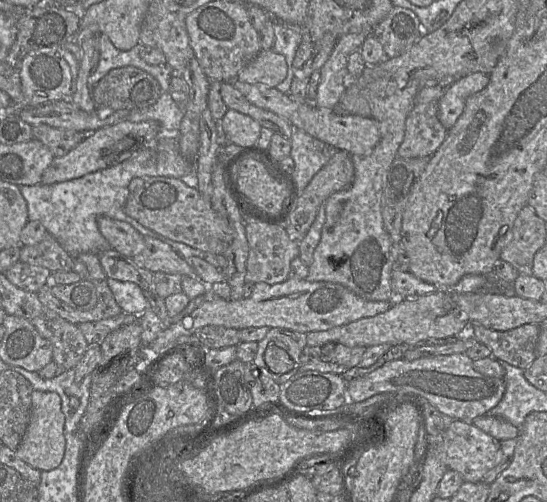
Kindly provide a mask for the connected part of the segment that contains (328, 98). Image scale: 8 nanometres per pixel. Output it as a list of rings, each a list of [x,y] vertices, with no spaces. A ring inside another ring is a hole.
[[[362,30],[361,33],[347,33],[338,37],[331,55],[320,69],[315,106],[336,111],[349,80],[348,58],[361,48],[366,37],[372,33],[372,30]]]

